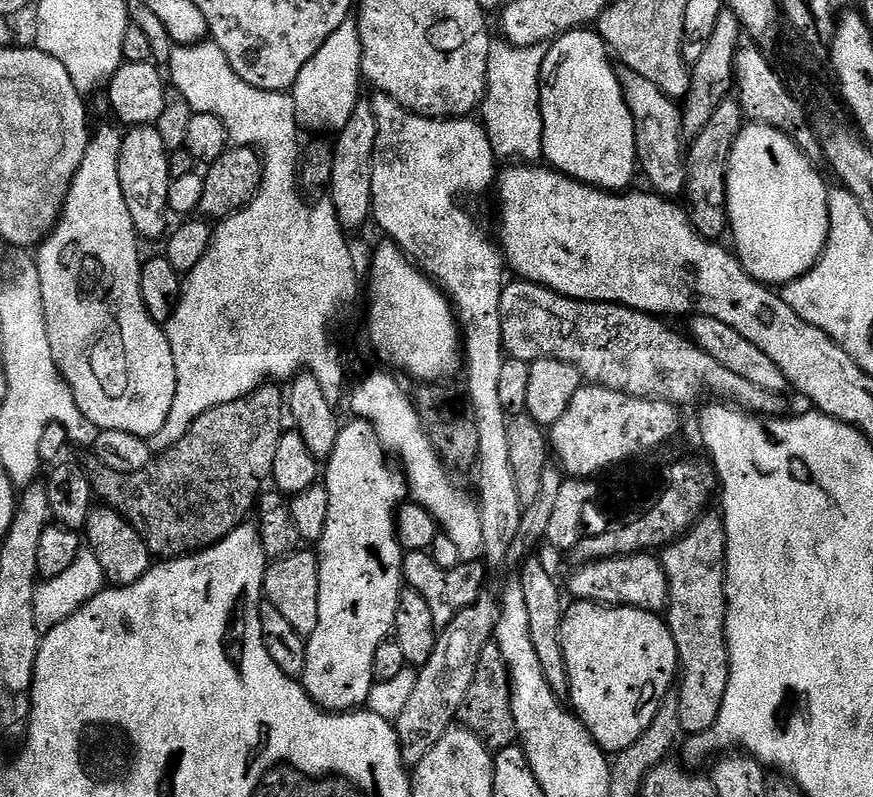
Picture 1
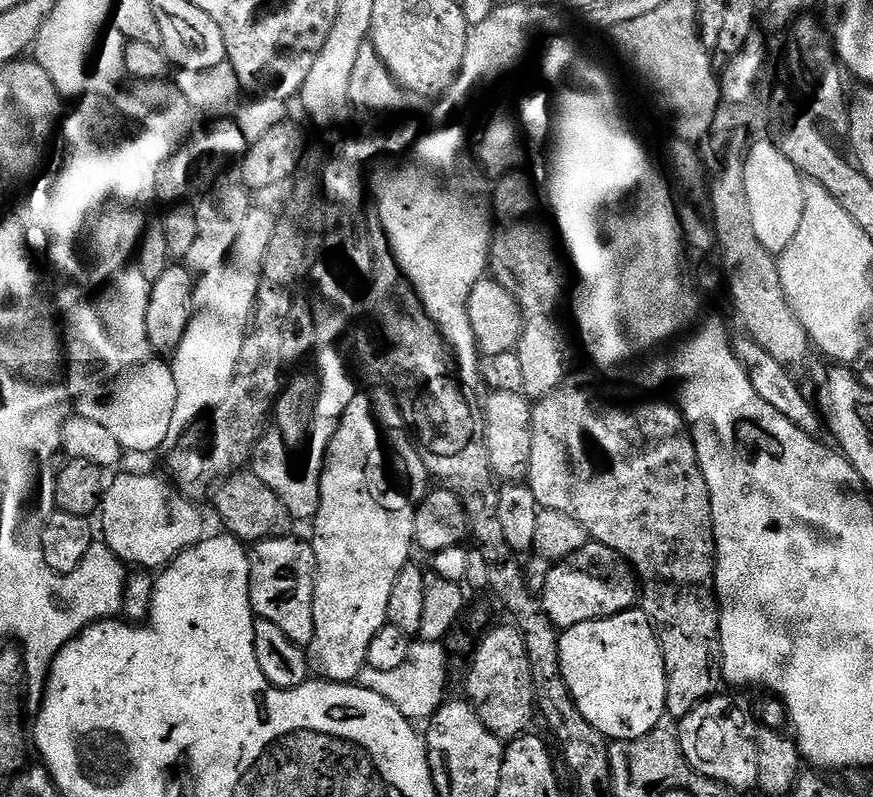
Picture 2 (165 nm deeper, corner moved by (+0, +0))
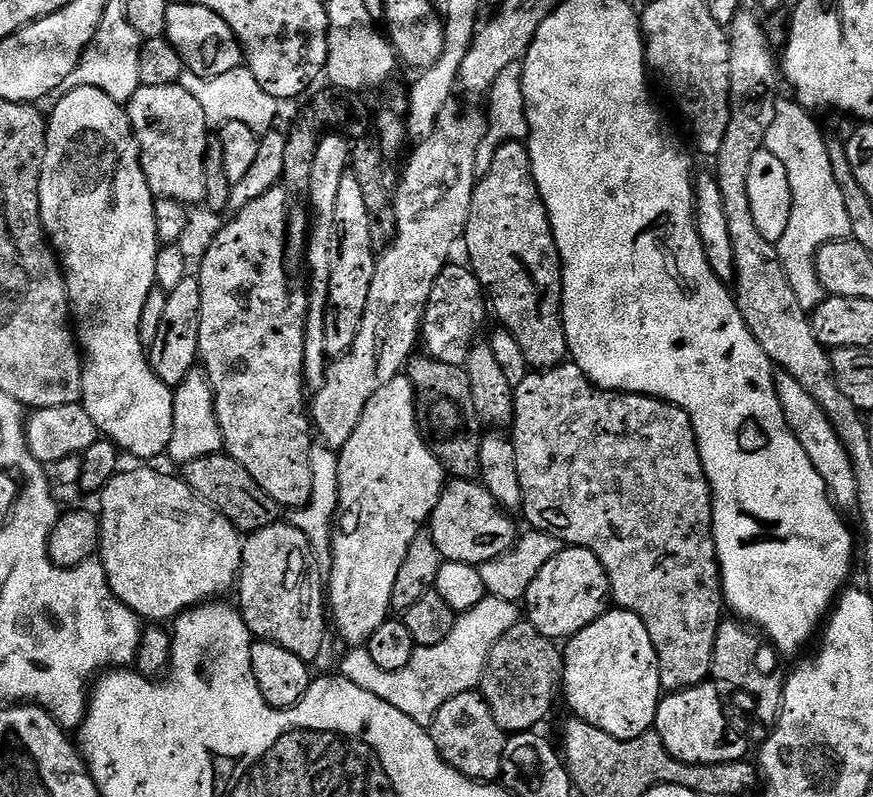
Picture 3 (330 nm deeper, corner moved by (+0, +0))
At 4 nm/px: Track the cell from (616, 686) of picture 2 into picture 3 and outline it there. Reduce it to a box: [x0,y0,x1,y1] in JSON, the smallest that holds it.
[562,610,662,740]

